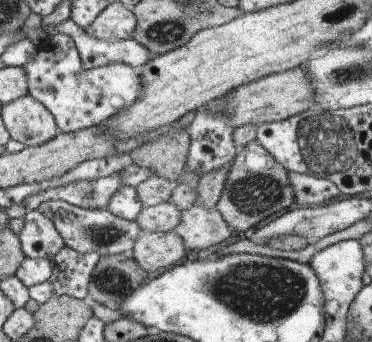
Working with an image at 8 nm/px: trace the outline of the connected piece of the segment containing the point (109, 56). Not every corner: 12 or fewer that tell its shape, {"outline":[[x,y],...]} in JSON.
{"outline":[[71,18],[49,36],[74,41],[84,69],[110,63],[140,69],[150,60],[136,40],[104,41]]}

